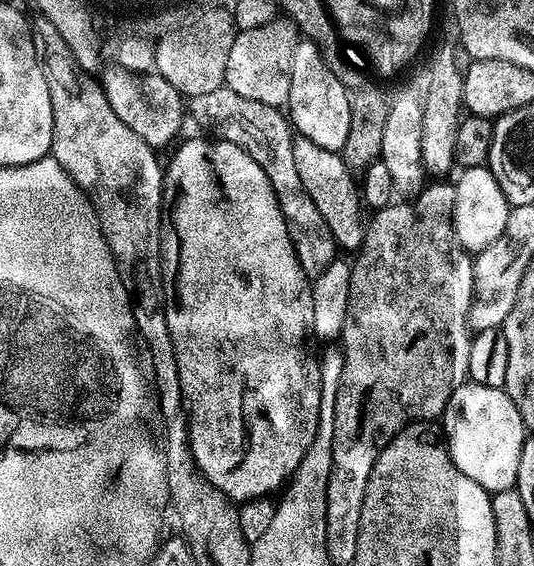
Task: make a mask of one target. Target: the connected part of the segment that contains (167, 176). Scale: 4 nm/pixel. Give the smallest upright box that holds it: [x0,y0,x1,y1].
[161,137,321,503]

